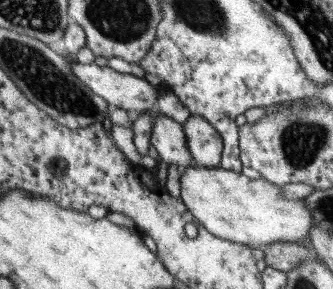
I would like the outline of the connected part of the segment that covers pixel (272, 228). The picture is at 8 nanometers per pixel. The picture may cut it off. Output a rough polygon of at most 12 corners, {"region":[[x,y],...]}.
{"region":[[185,167],[181,201],[221,241],[307,245],[313,217],[281,187]]}

